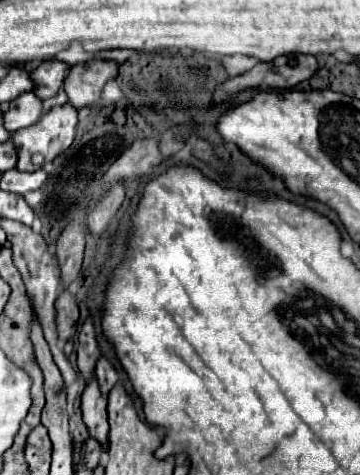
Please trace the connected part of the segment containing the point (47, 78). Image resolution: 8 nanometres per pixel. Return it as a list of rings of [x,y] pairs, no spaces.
[[[44,61],[34,73],[32,73],[32,79],[36,83],[34,87],[34,93],[40,97],[40,99],[50,99],[54,97],[64,79],[66,79],[66,73],[70,71],[70,65],[68,63],[62,63],[62,61]]]

